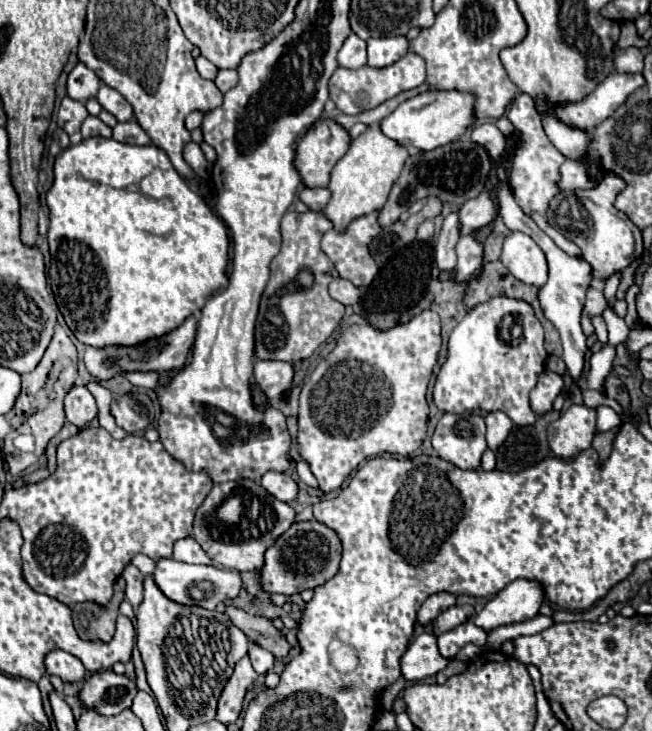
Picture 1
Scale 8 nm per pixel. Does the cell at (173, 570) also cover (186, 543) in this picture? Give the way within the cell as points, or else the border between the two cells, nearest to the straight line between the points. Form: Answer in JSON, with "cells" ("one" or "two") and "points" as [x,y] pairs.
{"cells":"two","points":[[172,556],[173,559],[176,559],[177,561],[183,561],[183,563],[212,565],[213,567],[218,567],[219,569],[222,568]]}

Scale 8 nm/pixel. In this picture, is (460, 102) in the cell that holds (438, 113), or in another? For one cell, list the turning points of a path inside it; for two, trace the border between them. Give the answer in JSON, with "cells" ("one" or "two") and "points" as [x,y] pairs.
{"cells":"one","points":[[449,108]]}

